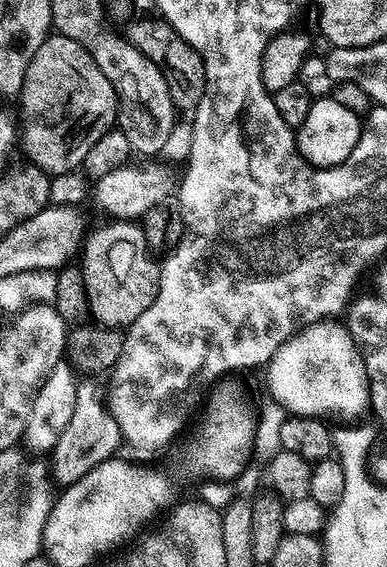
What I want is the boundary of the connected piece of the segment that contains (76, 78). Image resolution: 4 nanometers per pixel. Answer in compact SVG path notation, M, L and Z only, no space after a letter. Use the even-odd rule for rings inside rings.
M52 34L33 55L25 71L20 101L20 148L26 151L25 159L43 168L51 177L81 169L86 163L88 150L105 132L115 127L118 119L118 96L112 90L112 82L101 73L86 48L75 39Z

